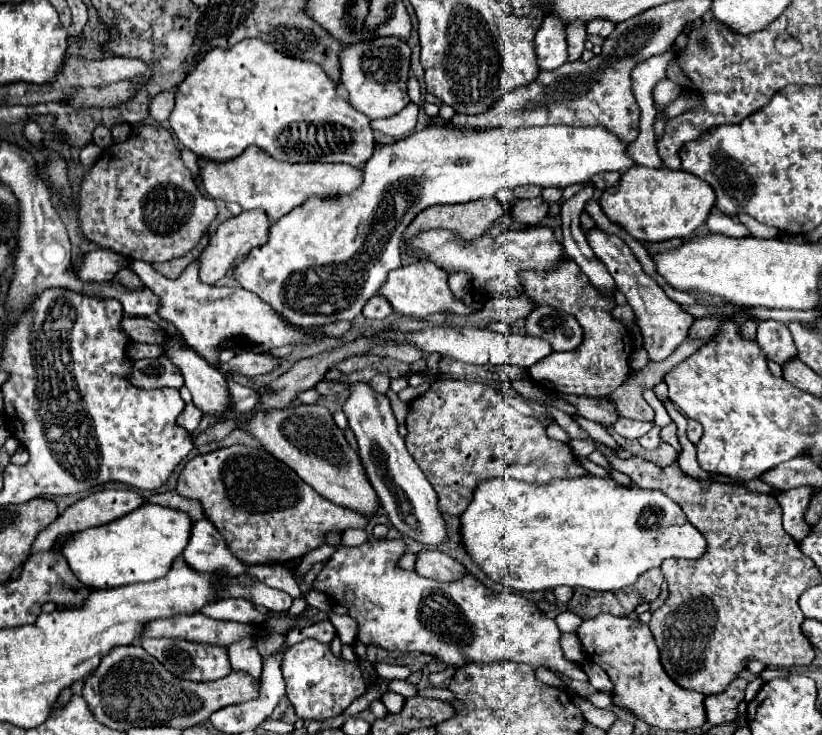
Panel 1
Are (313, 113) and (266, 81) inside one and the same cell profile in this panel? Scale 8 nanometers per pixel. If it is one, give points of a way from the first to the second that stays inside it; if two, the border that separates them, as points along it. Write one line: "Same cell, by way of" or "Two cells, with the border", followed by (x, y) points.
Same cell, by way of (289, 107)

